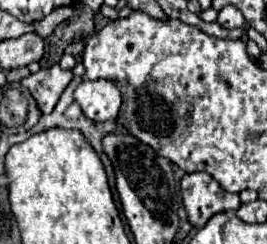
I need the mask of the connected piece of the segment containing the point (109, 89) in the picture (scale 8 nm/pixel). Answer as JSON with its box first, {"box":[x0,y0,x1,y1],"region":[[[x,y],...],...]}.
{"box":[74,80,122,122],"region":[[[82,80],[74,92],[86,118],[92,122],[114,120],[122,106],[122,94],[112,80]]]}

